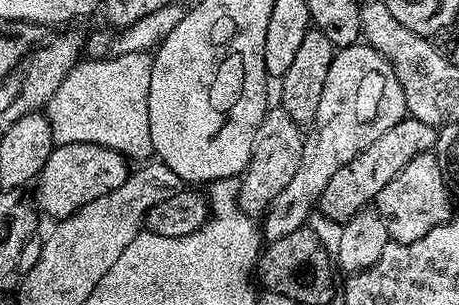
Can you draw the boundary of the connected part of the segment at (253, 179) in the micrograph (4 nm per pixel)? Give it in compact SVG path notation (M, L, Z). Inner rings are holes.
M281 108L268 109L259 125L259 136L255 139L255 148L251 151L251 159L247 169L239 178L239 206L250 218L258 219L269 208L273 196L293 180L293 172L297 172L297 164L301 164L301 152L305 141L304 131Z

